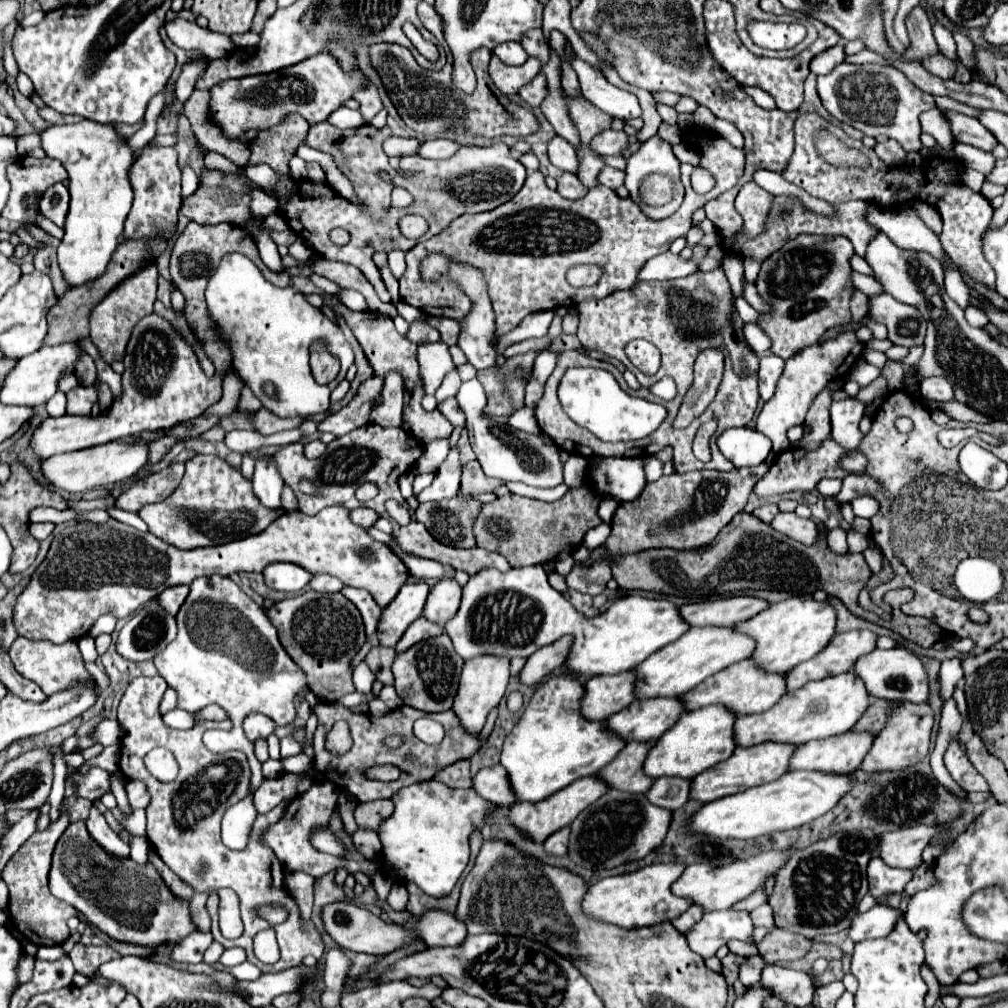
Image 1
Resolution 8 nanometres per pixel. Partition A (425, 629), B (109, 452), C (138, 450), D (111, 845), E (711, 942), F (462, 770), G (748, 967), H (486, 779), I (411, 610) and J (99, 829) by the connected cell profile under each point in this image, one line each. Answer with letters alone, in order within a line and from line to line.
A
B C
D J
E
F
G
H
I

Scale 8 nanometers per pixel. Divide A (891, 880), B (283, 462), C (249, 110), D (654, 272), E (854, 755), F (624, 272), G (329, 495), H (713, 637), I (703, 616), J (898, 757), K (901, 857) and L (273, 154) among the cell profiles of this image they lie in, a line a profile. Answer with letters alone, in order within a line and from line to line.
A
B G
C
D
E
F
H
I
J
K
L

